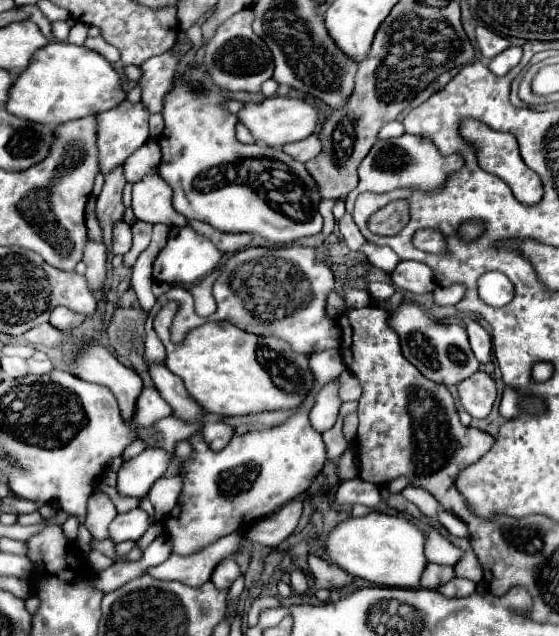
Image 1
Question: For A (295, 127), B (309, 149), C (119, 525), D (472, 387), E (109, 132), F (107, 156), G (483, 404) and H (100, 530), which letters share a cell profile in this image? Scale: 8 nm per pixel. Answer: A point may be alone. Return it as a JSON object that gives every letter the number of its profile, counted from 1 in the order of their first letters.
{"A":1,"B":2,"C":3,"D":4,"E":5,"F":5,"G":4,"H":6}

